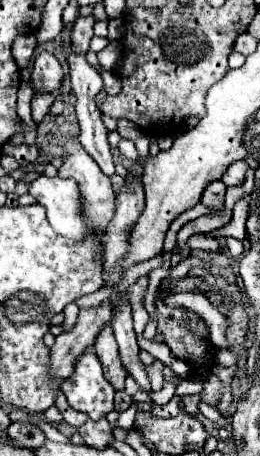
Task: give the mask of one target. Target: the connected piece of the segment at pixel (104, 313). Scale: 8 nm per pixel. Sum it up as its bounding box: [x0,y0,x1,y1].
[50,301,110,377]

